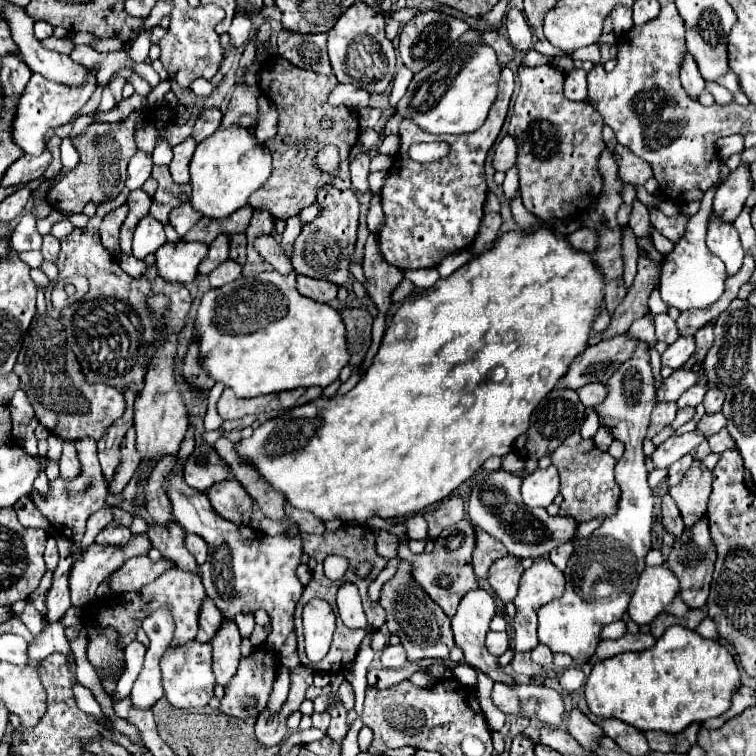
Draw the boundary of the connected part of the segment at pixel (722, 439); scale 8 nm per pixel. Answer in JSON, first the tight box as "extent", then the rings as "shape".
{"extent":[708,429,734,453],"shape":[[[722,429],[722,431],[720,431],[720,433],[716,433],[716,435],[712,435],[712,437],[708,439],[708,443],[710,443],[712,453],[722,453],[722,451],[726,451],[726,449],[734,447],[732,437],[728,435],[728,431],[726,431],[726,429]]]}

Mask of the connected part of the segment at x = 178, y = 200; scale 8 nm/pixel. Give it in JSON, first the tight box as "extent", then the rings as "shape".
{"extent":[152,165,190,223],"shape":[[[166,165],[162,167],[154,167],[152,169],[152,177],[158,181],[158,189],[152,197],[152,217],[156,217],[158,221],[166,223],[168,215],[172,209],[180,207],[182,203],[188,203],[190,199],[190,185],[180,185],[172,179],[170,171]]]}

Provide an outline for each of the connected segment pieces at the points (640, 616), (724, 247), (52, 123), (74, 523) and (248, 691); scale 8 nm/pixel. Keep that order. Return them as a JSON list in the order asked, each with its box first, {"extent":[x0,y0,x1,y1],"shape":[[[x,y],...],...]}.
[{"extent":[628,565,680,625],"shape":[[[666,565],[646,567],[628,605],[630,619],[638,625],[648,625],[672,603],[672,599],[678,595],[678,589],[680,583]]]},{"extent":[706,217,744,275],"shape":[[[710,217],[706,243],[708,243],[708,249],[724,261],[726,273],[736,275],[736,271],[742,267],[742,261],[744,261],[744,249],[734,225],[722,223],[716,217]]]},{"extent":[14,73,96,155],"shape":[[[32,73],[24,93],[22,93],[22,99],[18,103],[18,109],[16,109],[16,119],[14,119],[14,139],[16,143],[24,149],[24,153],[30,153],[30,155],[40,155],[42,151],[42,137],[50,131],[50,129],[58,129],[66,123],[70,123],[78,111],[88,103],[90,95],[94,93],[96,89],[96,81],[94,81],[94,73],[90,77],[90,83],[84,85],[84,87],[66,87],[66,85],[60,85],[60,83],[52,83],[48,79],[44,79],[42,75],[36,75]]]},{"extent":[30,437,108,543],"shape":[[[86,437],[76,441],[76,451],[78,451],[78,461],[80,461],[80,475],[76,479],[54,479],[48,483],[48,493],[40,495],[36,489],[30,493],[30,499],[34,505],[40,509],[40,513],[50,521],[50,525],[56,529],[56,533],[64,535],[66,539],[78,543],[86,531],[86,519],[102,509],[106,505],[108,497],[108,481],[104,481],[98,457],[96,457],[96,439]]]},{"extent":[220,645,276,717],"shape":[[[260,645],[252,651],[248,659],[240,659],[240,667],[234,675],[234,679],[224,687],[224,699],[220,701],[220,711],[232,717],[256,717],[264,711],[268,703],[268,695],[272,691],[272,683],[276,679],[276,657],[274,651],[268,645]]]}]

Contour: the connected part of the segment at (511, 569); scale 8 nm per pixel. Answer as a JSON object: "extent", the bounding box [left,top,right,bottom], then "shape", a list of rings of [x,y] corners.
{"extent":[488,555,524,603],"shape":[[[506,555],[506,557],[498,559],[490,567],[490,571],[488,571],[488,583],[490,583],[492,591],[506,603],[506,601],[514,599],[516,587],[520,583],[522,573],[524,573],[522,559]]]}

